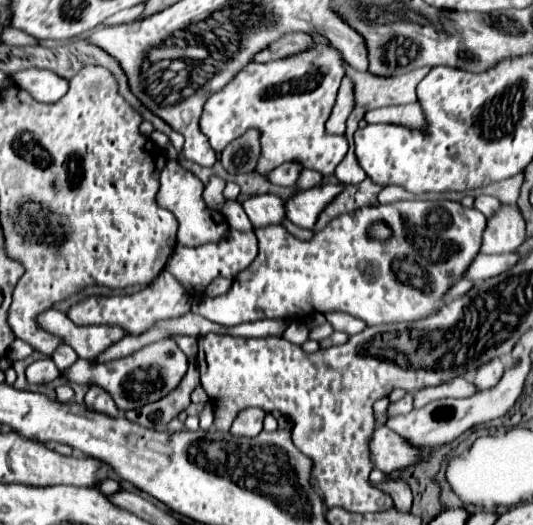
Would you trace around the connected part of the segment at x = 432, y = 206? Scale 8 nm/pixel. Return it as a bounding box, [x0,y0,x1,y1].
[192,201,486,327]

